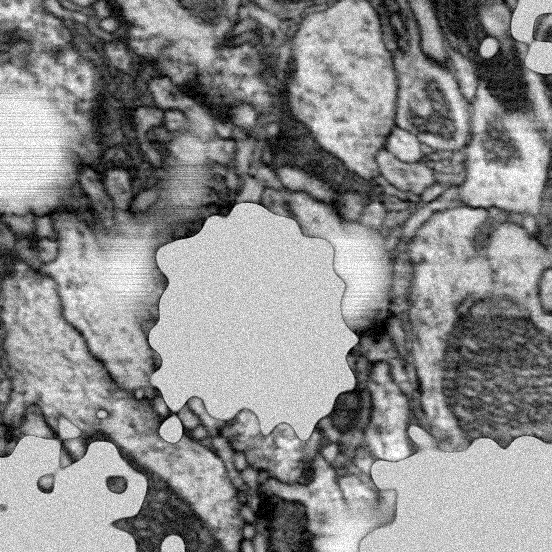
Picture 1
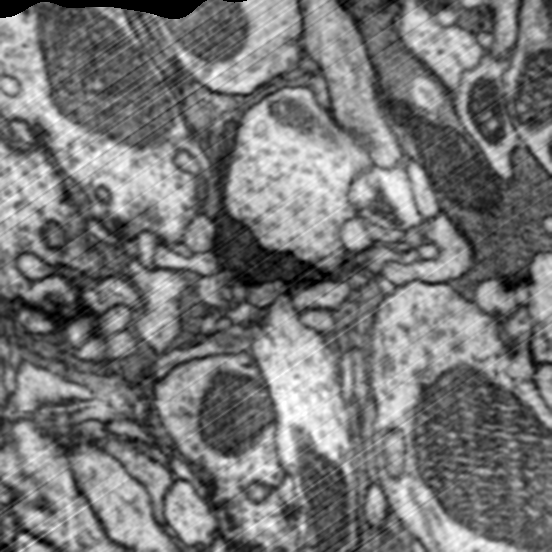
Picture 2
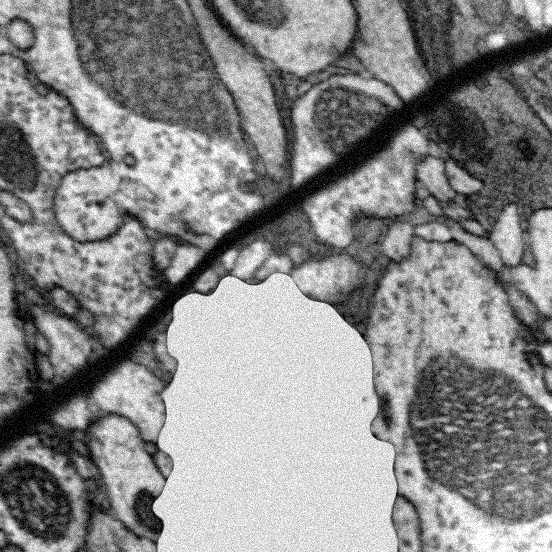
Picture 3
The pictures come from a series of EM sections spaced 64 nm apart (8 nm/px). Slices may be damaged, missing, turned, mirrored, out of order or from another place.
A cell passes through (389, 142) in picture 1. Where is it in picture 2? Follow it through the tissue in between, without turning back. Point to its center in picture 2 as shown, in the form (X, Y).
(354, 234)

